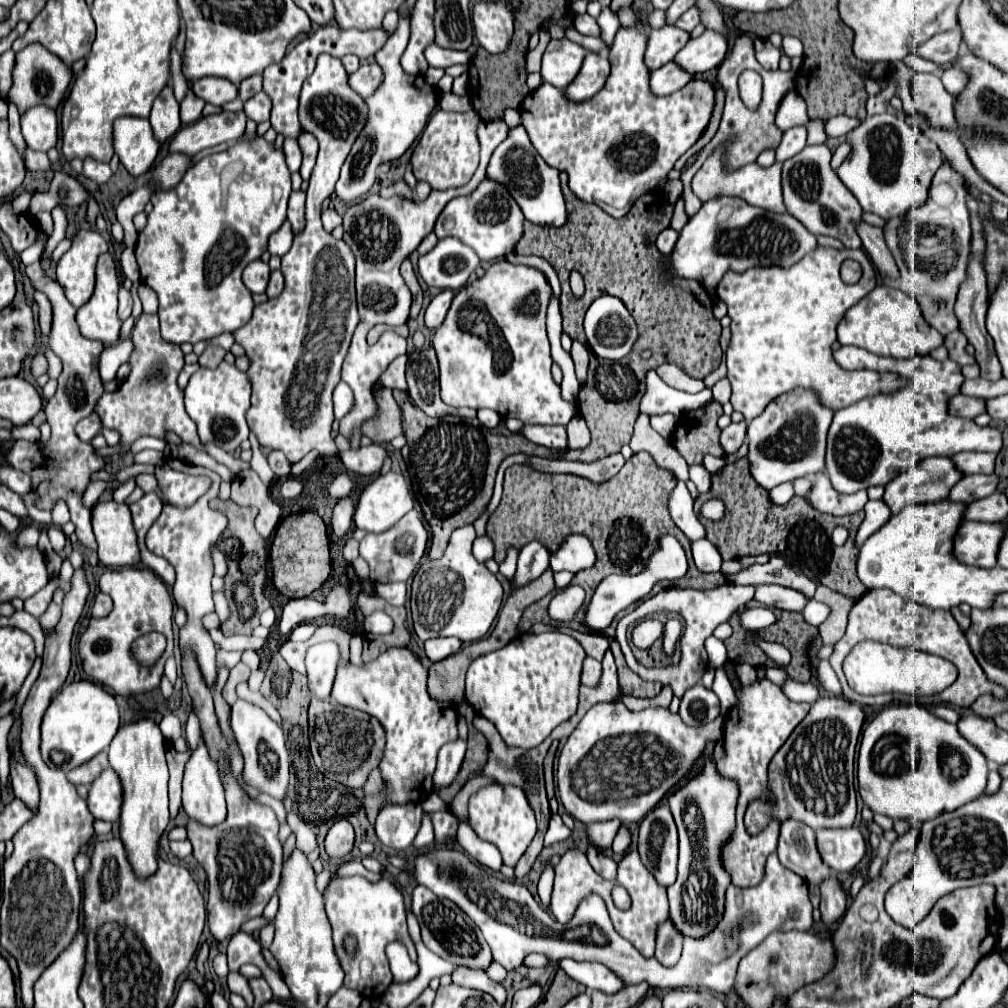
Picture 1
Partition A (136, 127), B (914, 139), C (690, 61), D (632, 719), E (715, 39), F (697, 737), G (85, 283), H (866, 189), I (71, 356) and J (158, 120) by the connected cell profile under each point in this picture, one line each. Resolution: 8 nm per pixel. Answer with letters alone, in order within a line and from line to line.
A
B H
C E
D F
G
I
J

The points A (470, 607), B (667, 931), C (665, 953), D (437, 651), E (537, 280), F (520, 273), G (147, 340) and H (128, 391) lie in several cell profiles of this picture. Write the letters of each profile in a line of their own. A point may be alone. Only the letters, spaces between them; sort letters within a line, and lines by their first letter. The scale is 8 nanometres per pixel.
A
B C
D
E F
G H

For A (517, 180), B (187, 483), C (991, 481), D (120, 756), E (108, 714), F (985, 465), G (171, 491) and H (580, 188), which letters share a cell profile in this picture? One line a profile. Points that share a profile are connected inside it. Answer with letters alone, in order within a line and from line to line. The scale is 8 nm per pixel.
A
B G
C
D
E
F
H

